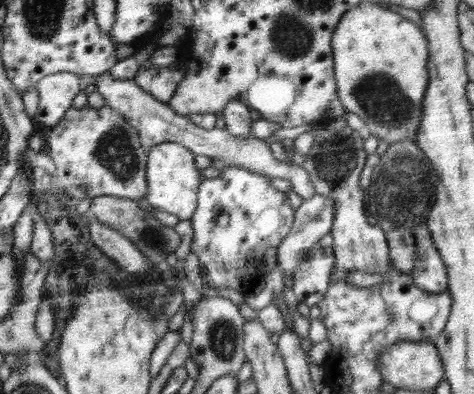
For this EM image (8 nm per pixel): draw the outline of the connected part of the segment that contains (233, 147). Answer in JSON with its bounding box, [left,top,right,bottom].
[96,72,315,199]

